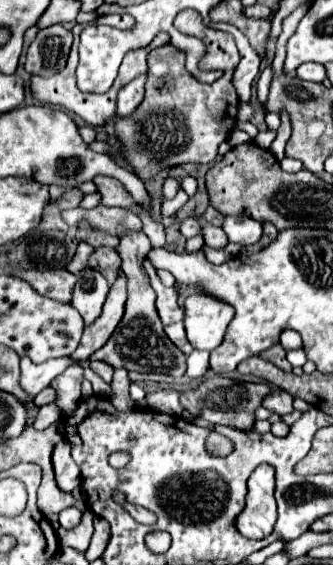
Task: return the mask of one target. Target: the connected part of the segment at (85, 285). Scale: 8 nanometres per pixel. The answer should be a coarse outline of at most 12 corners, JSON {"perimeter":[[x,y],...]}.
{"perimeter":[[88,267],[78,275],[72,305],[86,325],[100,315],[108,281]]}

